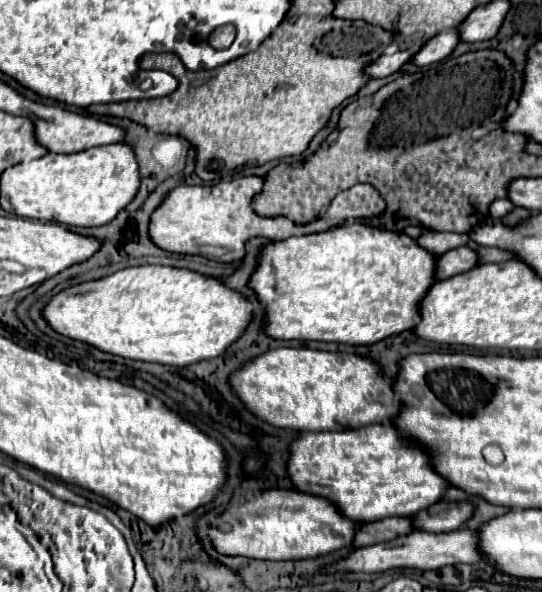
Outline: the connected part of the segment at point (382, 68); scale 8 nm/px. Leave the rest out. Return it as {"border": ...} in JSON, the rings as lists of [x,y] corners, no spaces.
{"border":[[[398,51],[398,53],[394,53],[394,55],[382,55],[376,63],[372,63],[370,67],[366,67],[364,71],[366,71],[368,75],[372,75],[374,79],[376,79],[376,77],[388,77],[388,75],[396,73],[404,63],[408,63],[414,55],[416,55],[416,53],[412,53],[412,51]]]}

